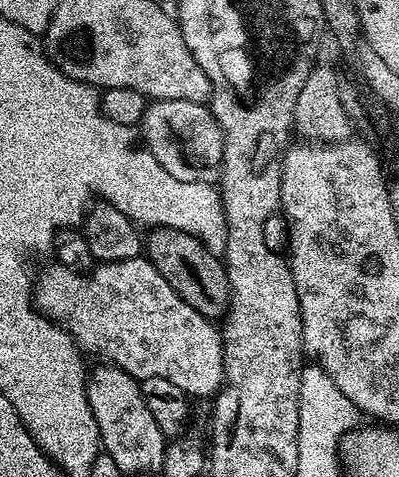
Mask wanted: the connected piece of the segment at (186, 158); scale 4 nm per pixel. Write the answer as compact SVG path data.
M191 100L150 101L140 120L139 134L148 154L155 156L160 166L175 176L175 180L213 184L220 179L223 132L206 103Z

